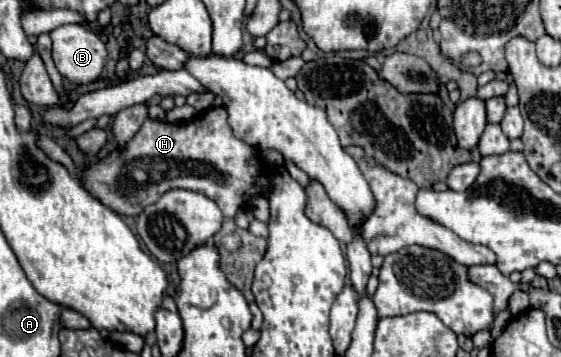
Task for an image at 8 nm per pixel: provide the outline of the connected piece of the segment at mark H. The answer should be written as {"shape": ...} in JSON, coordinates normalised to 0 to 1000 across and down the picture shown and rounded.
{"shape":[[[389,297],[371,303],[360,325],[349,325],[335,347],[299,347],[260,331],[246,375],[221,415],[207,415],[189,443],[146,471],[146,521],[185,577],[221,605],[246,605],[260,571],[275,571],[299,527],[335,527],[381,560],[399,611],[417,611],[421,594],[431,577],[442,577],[456,549],[478,549],[485,538],[481,499],[460,493],[463,476],[467,454],[456,415],[417,387],[414,359],[406,353],[406,314],[399,297]]]}

